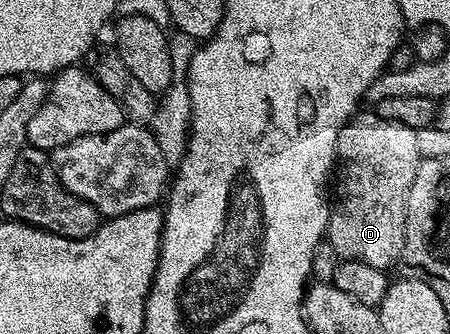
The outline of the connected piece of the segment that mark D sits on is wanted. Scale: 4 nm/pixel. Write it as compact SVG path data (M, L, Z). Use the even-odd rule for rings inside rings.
M376 114L360 116L341 129L341 138L337 142L337 160L340 167L335 172L337 197L334 195L331 200L327 242L336 250L341 260L354 260L367 266L389 270L401 258L405 241L407 194L411 190L411 182L415 182L415 170L421 165L423 157L419 154L416 128L384 120Z

